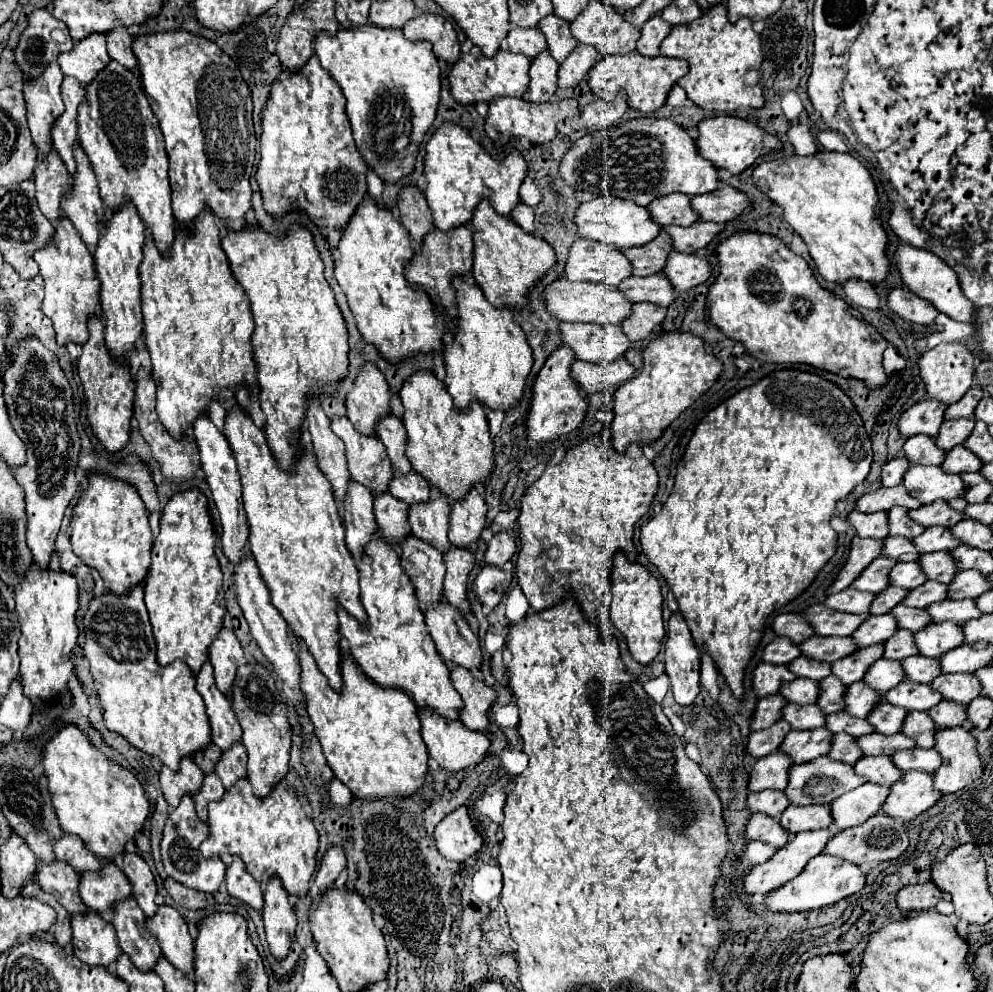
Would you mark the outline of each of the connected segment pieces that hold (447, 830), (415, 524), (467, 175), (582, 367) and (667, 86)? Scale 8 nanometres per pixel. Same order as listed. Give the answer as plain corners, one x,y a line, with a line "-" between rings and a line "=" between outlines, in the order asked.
460,806
452,814
448,814
434,830
436,846
440,854
454,862
464,862
470,856
474,856
484,840
478,834
478,830
472,824
472,818
468,814
466,806
=
432,494
432,502
428,506
412,506
410,524
412,534
442,554
450,550
448,542
448,518
450,518
450,502
448,498
440,498
440,494
=
450,122
442,124
426,146
426,200
432,210
434,226
440,232
450,232
456,226
466,226
482,200
488,200
500,216
512,216
512,210
520,202
518,190
526,176
526,162
518,152
508,154
502,160
490,158
490,154
472,140
470,132
=
624,358
612,362
612,364
594,364
575,360
572,364
571,374
574,374
576,382
584,388
586,394
604,391
614,384
622,384
632,378
634,366
628,364
=
638,52
626,54
626,56
608,56
608,58
598,58
596,66
592,66
590,70
590,90
594,92
594,96
598,96
604,102
612,102
612,98
620,92
626,90
628,94
628,106
642,112
642,114
652,114
656,110
660,110
668,98
668,92
672,90
672,86
688,74
688,62
678,60
678,58
664,58
664,56
656,56
656,58
644,58

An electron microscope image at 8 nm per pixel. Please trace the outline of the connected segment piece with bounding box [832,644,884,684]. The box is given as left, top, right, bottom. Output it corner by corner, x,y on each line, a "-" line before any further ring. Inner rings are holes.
874,644
868,648
856,650
852,658
842,658
840,662
832,664
832,674
838,676
844,684
852,684
864,678
868,668
884,656
884,644

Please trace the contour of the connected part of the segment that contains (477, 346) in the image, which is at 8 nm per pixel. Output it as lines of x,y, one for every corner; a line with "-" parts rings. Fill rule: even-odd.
454,278
454,288
456,288
456,298
458,298
458,332
452,340
450,346
444,348
444,360
446,360
446,390
450,392
456,408
464,410
470,408
472,402
480,402
486,408
492,410
502,410
508,412
518,406
518,402
524,398
524,386
526,378
532,370
534,358
532,358
532,348
526,342
526,334
522,328
514,322
512,310
496,308
486,302
484,294
480,288
470,284
466,278

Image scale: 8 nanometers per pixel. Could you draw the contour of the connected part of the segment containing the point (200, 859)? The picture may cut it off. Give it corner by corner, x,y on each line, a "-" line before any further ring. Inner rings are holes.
182,798
180,806
172,810
168,816
166,828
164,828
164,838
162,838
162,862
170,878
174,878
178,884
200,890
200,892
218,892
224,874
226,874
226,864
220,858
204,858
198,850
198,846
208,838
208,824
202,822
194,810
194,800
192,798

